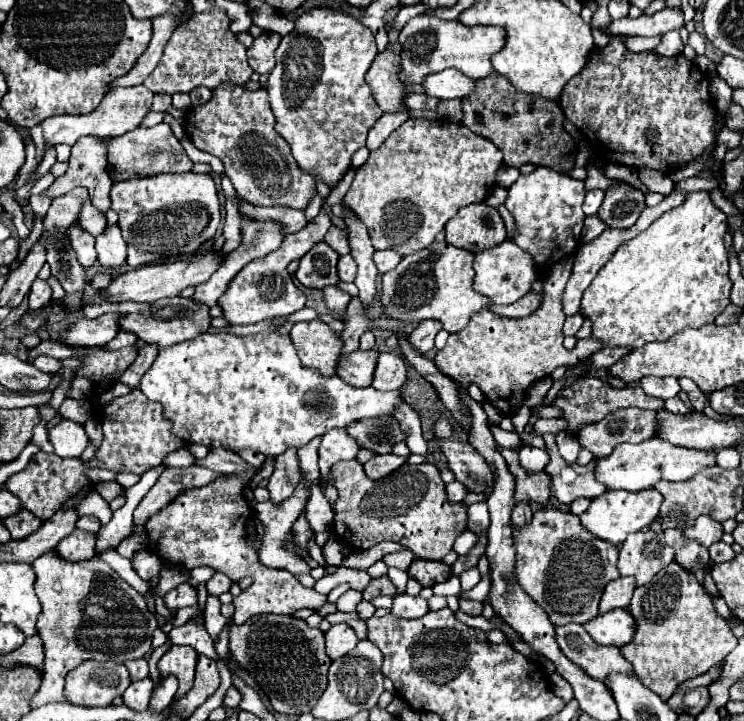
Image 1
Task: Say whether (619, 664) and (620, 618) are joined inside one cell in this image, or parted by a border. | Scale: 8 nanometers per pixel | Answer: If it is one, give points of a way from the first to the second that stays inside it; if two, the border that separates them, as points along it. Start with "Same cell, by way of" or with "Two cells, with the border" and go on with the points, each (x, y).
Two cells, with the border (583, 625), (585, 631), (587, 631), (587, 633), (597, 643), (620, 648)

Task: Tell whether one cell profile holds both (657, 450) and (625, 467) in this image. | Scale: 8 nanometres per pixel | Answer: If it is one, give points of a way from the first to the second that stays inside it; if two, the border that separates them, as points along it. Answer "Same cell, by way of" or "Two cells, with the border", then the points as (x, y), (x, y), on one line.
Same cell, by way of (630, 467)

